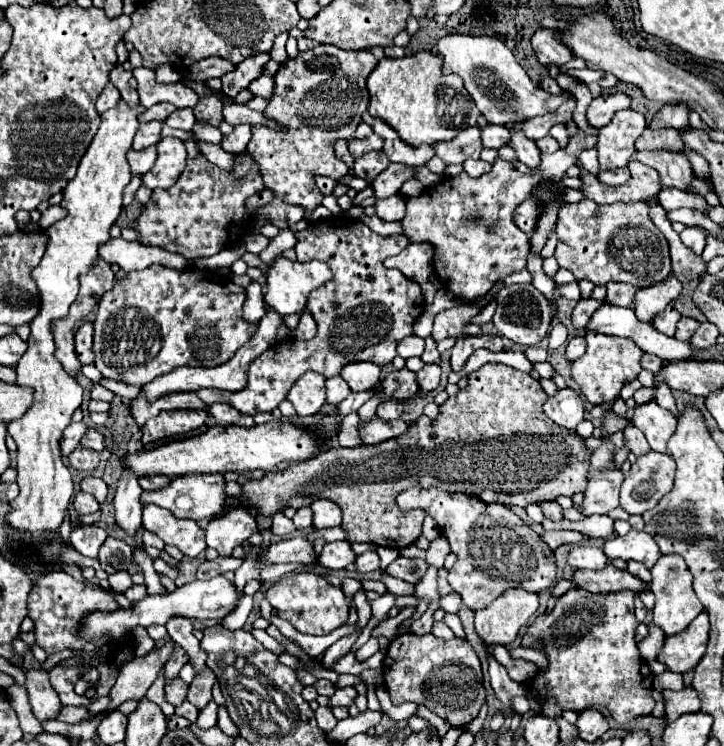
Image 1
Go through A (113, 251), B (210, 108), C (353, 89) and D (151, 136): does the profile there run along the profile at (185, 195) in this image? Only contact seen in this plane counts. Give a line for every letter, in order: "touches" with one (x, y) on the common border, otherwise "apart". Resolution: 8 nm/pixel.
A: touches (165, 250)
B: apart
C: touches (258, 166)
D: apart

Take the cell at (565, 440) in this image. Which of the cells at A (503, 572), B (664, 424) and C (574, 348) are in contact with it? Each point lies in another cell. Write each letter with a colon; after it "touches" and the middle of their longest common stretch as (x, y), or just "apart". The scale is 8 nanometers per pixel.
A: touches (446, 490)
B: apart
C: apart

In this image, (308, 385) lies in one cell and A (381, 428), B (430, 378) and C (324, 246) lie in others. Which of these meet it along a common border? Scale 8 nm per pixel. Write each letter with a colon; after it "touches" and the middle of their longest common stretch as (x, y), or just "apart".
A: apart
B: apart
C: touches (302, 375)

